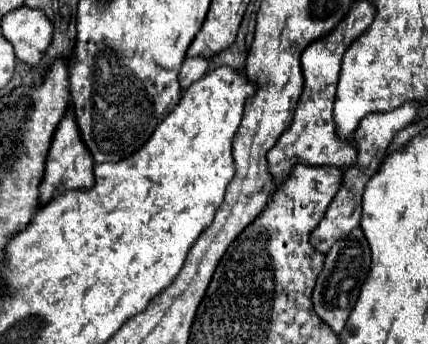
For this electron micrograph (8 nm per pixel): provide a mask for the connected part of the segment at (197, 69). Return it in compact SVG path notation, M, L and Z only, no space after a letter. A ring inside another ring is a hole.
M186 58L184 64L182 64L182 70L180 70L180 86L182 86L182 92L188 90L190 84L198 82L208 70L208 60L204 58Z

